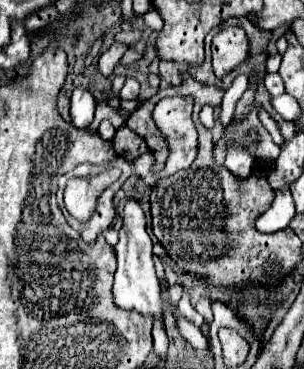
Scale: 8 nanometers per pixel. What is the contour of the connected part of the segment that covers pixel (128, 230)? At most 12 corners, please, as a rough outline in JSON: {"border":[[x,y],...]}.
{"border":[[136,197],[122,209],[114,303],[164,317]]}

